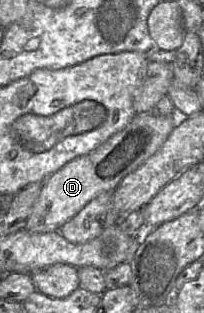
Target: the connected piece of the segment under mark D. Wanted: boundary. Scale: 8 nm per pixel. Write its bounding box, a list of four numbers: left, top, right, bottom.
[24,113,174,233]

